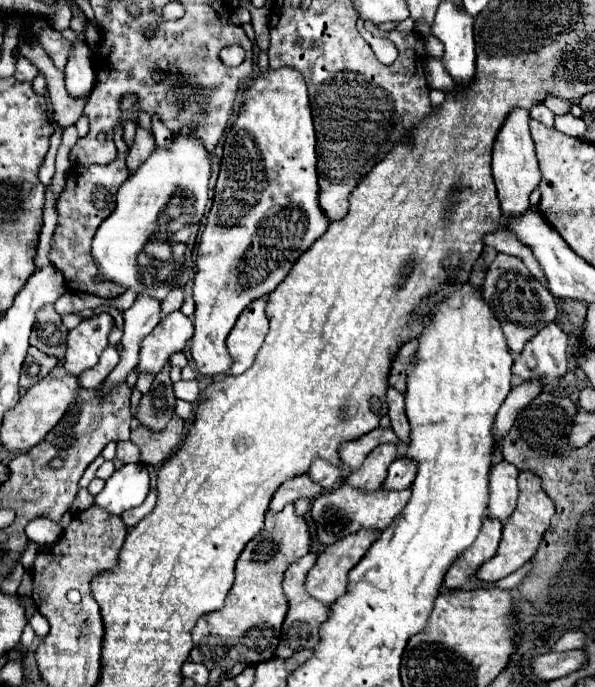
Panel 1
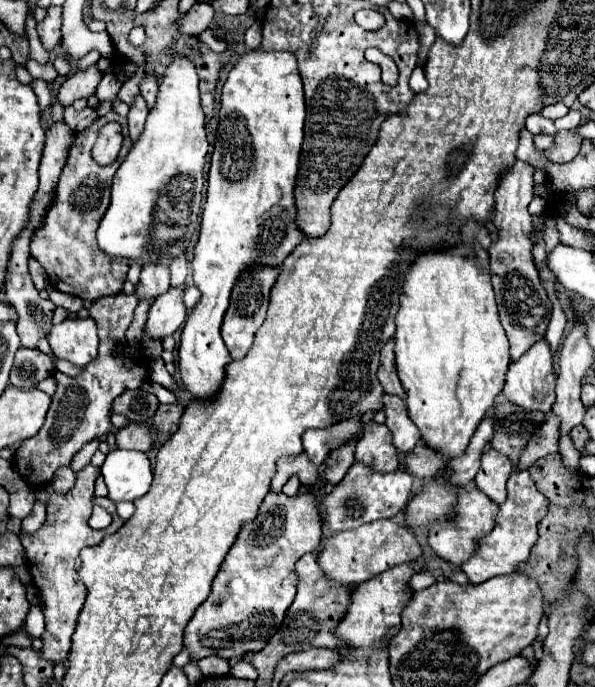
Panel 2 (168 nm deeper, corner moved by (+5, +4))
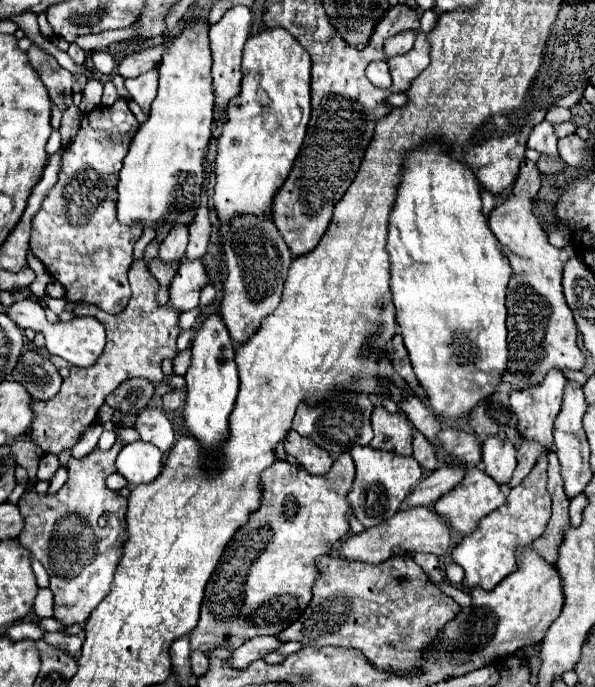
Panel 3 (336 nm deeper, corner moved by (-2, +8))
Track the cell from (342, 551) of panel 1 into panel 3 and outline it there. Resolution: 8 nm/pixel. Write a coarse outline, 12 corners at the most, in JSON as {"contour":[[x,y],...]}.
{"contour":[[429,508],[399,510],[349,536],[347,560],[379,564],[397,546],[439,556],[451,530]]}

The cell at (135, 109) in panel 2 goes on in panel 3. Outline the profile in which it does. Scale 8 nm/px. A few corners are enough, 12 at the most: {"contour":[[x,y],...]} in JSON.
{"contour":[[149,70],[125,88],[133,100],[149,112],[157,96],[157,70]]}

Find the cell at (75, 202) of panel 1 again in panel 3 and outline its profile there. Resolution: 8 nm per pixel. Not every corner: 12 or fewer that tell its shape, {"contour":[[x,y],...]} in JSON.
{"contour":[[87,112],[31,220],[69,302],[123,312],[141,226],[117,220],[139,122]]}

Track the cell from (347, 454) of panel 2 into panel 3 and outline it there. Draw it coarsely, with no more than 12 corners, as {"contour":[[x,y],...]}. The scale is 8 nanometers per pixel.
{"contour":[[277,460],[205,586],[193,650],[283,632],[349,532],[355,464]]}

